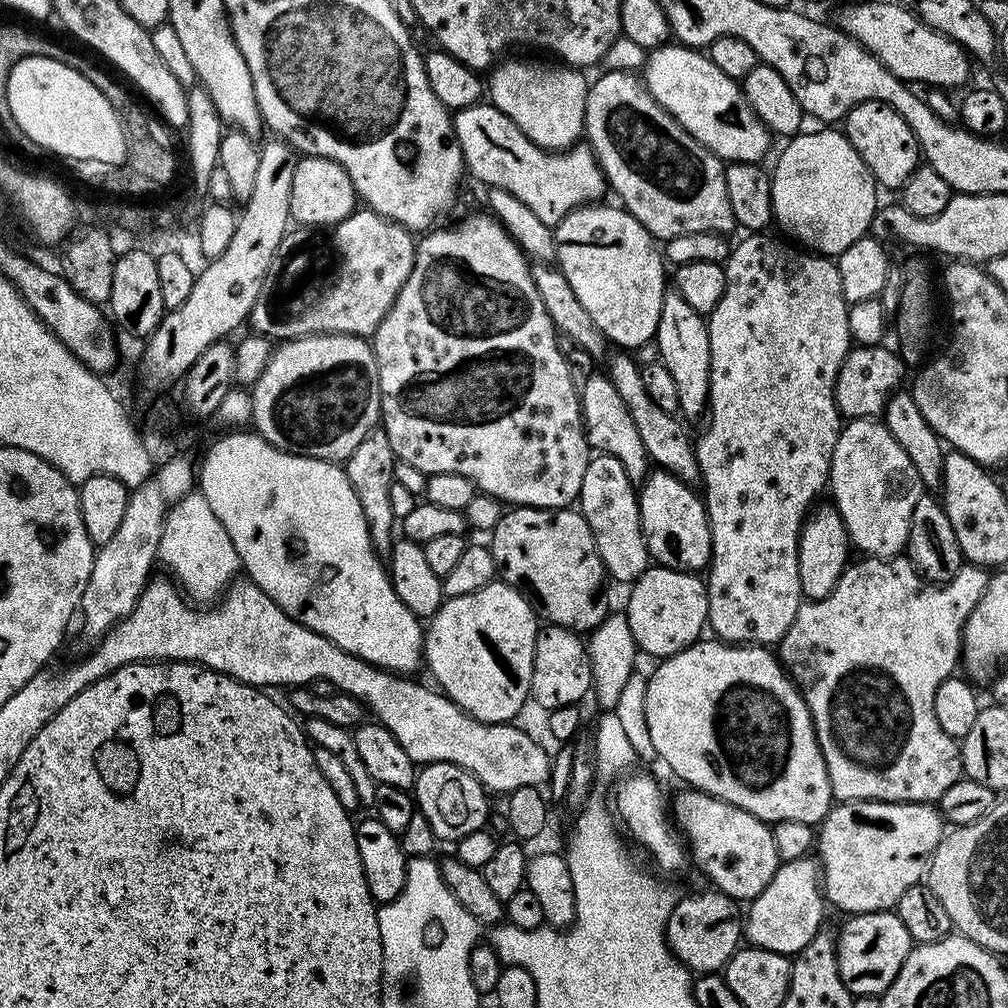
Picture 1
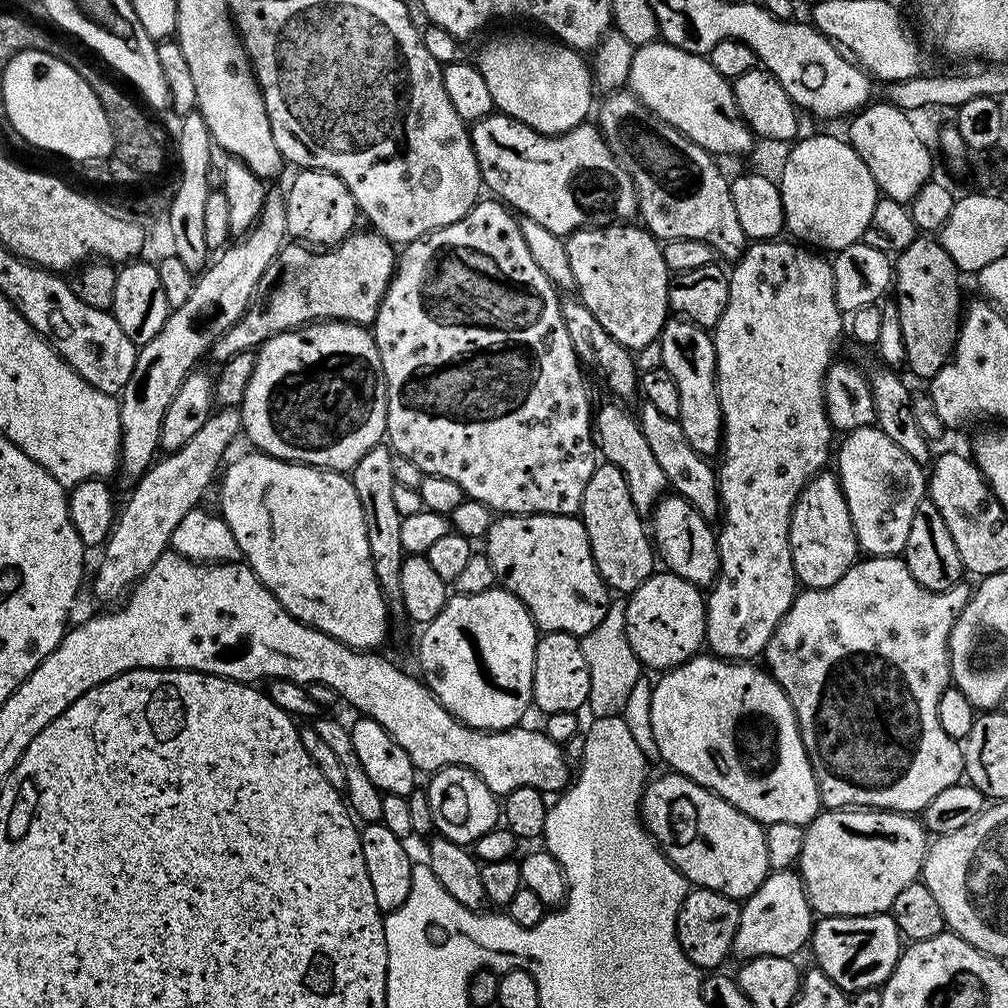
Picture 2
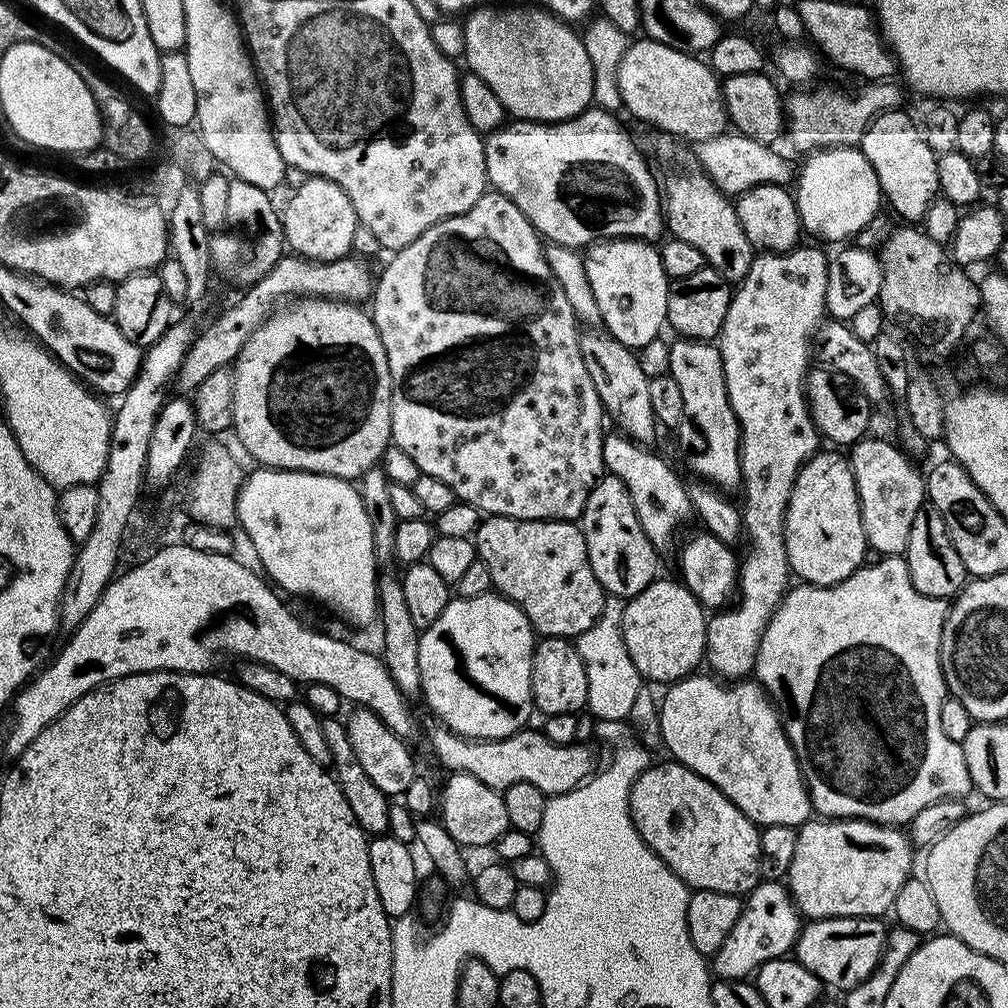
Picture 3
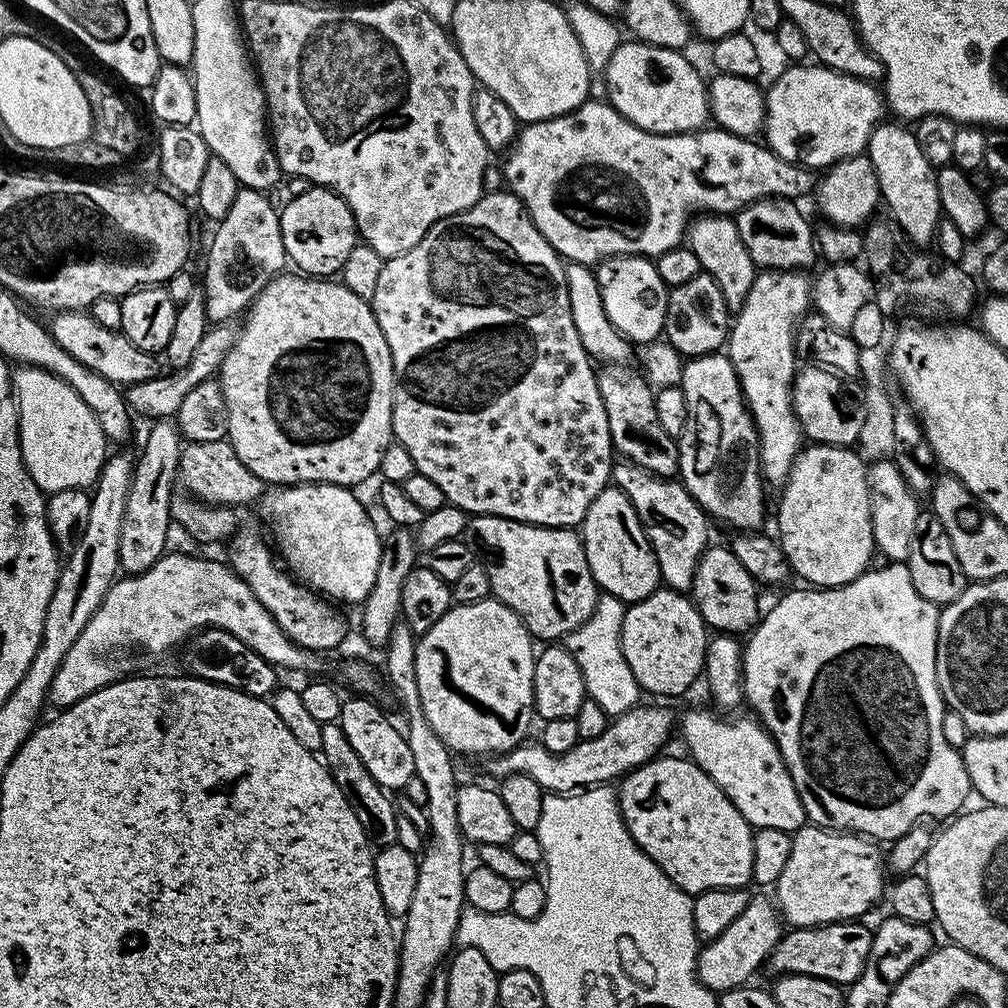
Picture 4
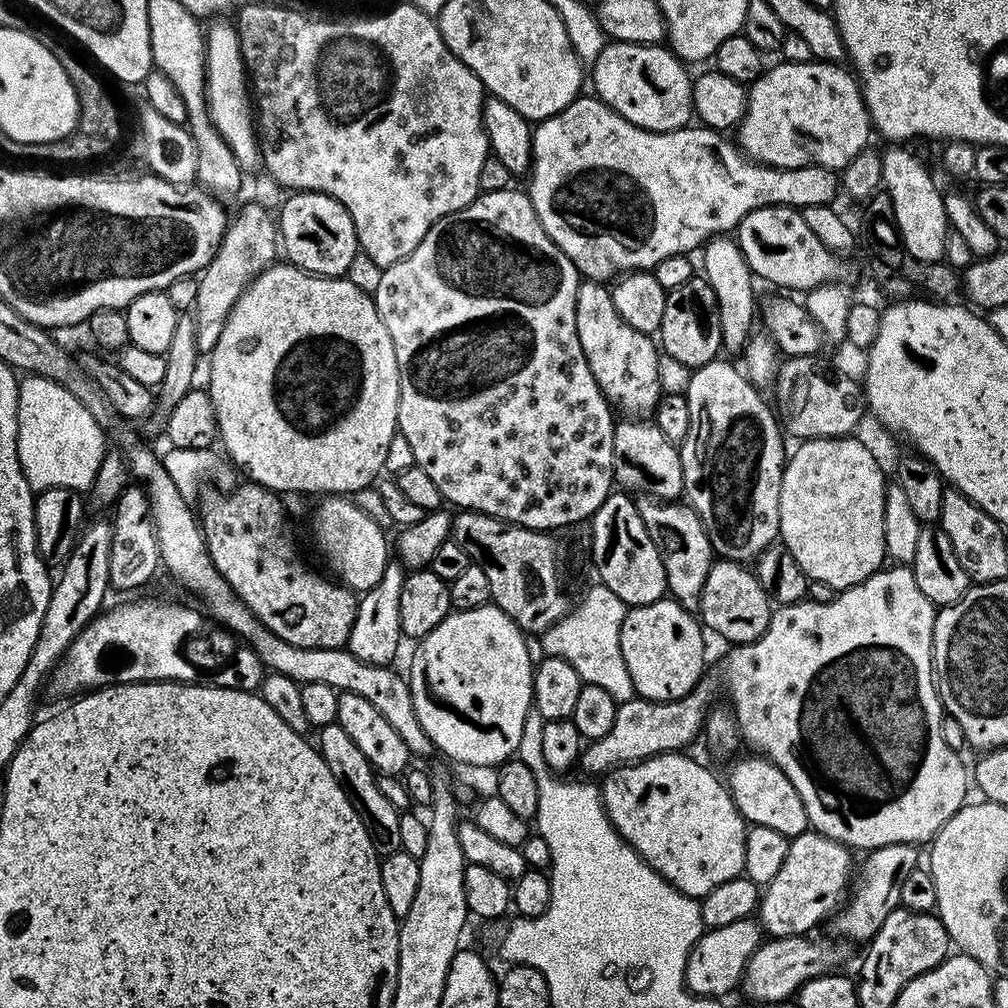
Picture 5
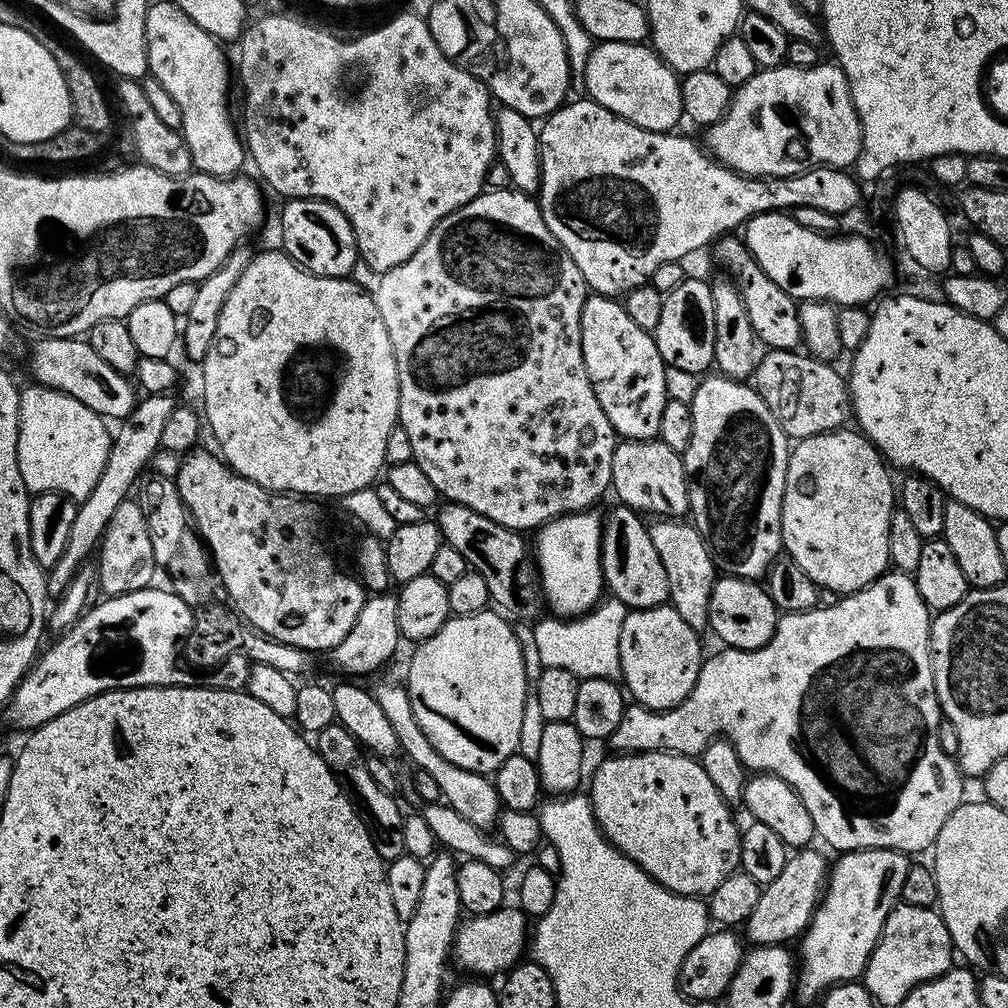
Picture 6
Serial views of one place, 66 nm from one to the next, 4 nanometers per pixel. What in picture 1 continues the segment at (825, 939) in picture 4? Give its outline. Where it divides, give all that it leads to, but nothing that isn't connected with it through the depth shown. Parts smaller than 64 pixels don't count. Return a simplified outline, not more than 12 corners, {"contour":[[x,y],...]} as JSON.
{"contour":[[892,910],[857,912],[835,933],[853,997],[881,997],[913,950]]}

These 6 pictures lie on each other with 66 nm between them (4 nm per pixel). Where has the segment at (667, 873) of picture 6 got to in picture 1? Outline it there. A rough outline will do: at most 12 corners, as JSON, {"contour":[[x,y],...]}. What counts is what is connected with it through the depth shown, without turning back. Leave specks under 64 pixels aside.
{"contour":[[690,787],[674,824],[691,863],[738,902],[782,863],[771,827]]}

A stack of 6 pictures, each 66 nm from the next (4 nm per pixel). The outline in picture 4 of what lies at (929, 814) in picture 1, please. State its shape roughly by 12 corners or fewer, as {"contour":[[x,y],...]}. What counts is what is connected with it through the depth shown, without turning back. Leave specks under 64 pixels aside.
{"contour":[[798,829],[774,886],[785,925],[852,922],[881,903],[877,841]]}

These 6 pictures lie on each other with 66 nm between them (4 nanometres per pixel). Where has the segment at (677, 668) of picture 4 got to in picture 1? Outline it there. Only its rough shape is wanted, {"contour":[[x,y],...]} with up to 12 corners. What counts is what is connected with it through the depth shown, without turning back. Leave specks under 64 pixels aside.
{"contour":[[650,566],[626,615],[637,649],[663,658],[701,639],[708,585]]}

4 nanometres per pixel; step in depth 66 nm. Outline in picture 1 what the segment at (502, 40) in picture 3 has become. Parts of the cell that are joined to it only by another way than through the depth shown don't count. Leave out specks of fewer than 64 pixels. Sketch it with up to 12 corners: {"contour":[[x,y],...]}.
{"contour":[[501,59],[487,99],[538,147],[584,136],[587,75]]}

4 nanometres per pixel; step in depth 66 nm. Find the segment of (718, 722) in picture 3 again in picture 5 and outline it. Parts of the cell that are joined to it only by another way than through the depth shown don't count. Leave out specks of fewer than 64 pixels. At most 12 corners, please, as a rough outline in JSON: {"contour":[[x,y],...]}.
{"contour":[[759,754],[731,765],[726,787],[749,825],[809,831],[790,778]]}

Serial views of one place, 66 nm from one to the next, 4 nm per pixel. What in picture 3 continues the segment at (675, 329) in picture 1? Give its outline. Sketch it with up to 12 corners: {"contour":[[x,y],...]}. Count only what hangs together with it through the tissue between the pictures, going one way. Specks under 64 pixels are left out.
{"contour":[[670,344],[688,468],[739,489],[740,423],[720,349]]}

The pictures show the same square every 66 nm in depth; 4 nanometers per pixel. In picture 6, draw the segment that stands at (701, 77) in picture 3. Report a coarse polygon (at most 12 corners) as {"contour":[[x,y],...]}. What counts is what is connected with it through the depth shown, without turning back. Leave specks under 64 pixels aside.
{"contour":[[601,40],[587,99],[651,132],[675,129],[680,80],[647,43]]}

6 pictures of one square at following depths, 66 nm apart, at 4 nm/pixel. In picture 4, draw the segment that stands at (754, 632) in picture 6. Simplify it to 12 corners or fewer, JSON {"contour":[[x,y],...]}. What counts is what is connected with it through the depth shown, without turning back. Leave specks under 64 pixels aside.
{"contour":[[731,547],[704,549],[691,595],[705,625],[751,633],[758,585]]}

